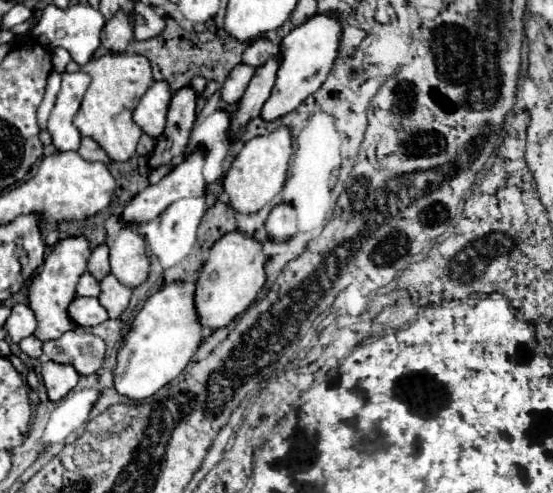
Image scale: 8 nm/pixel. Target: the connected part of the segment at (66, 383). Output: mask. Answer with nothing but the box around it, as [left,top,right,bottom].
[42,362,80,400]

